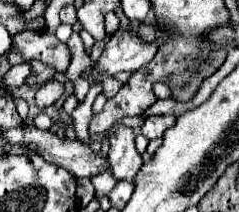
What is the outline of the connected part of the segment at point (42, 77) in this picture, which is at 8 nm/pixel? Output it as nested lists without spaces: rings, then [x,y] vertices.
[[[27,61],[27,63],[31,65],[31,73],[25,79],[27,85],[43,85],[55,75],[55,69],[51,69],[49,65],[43,65],[41,61]]]

